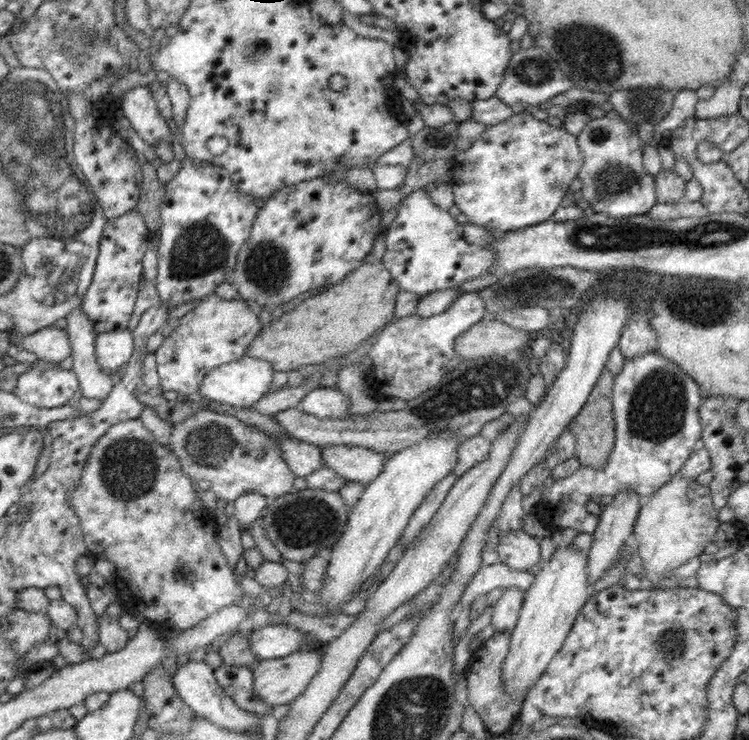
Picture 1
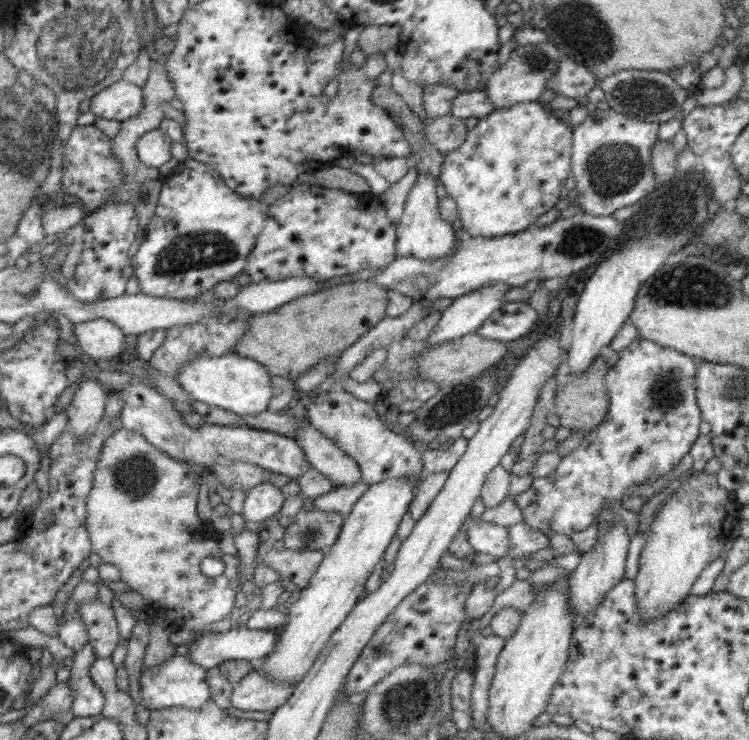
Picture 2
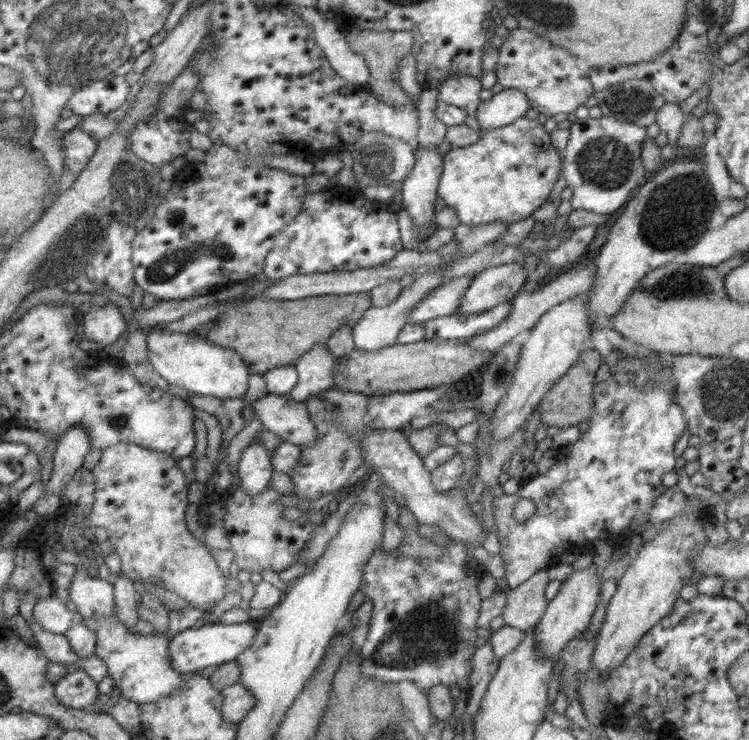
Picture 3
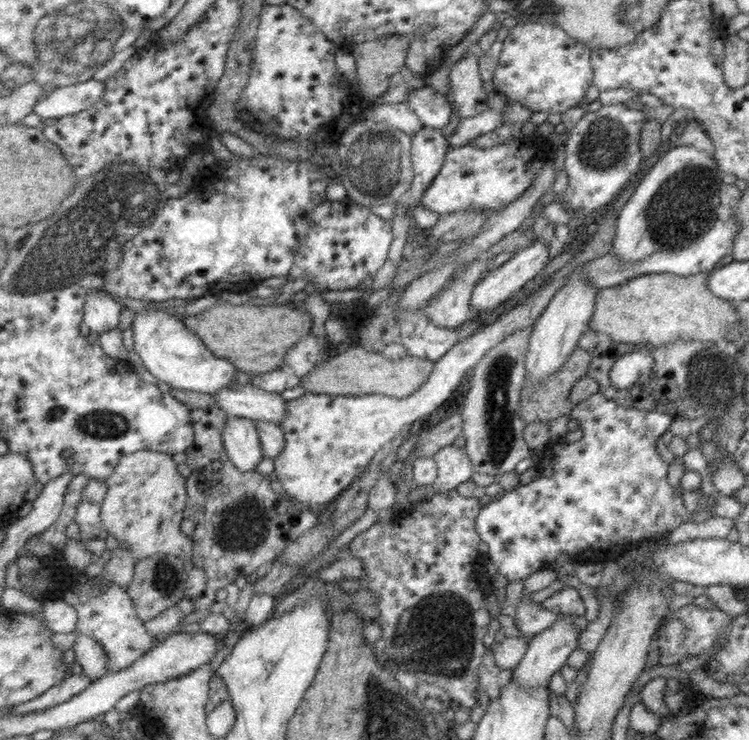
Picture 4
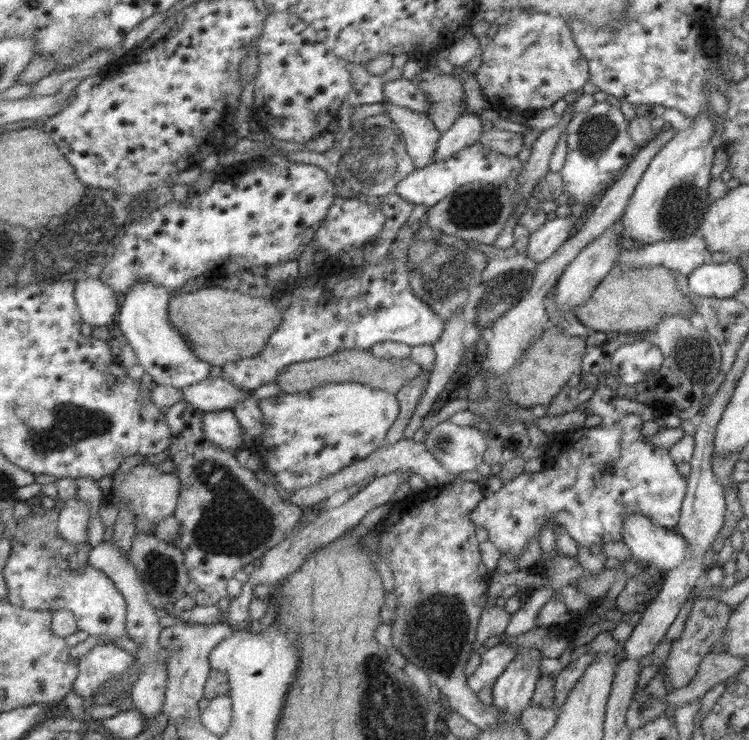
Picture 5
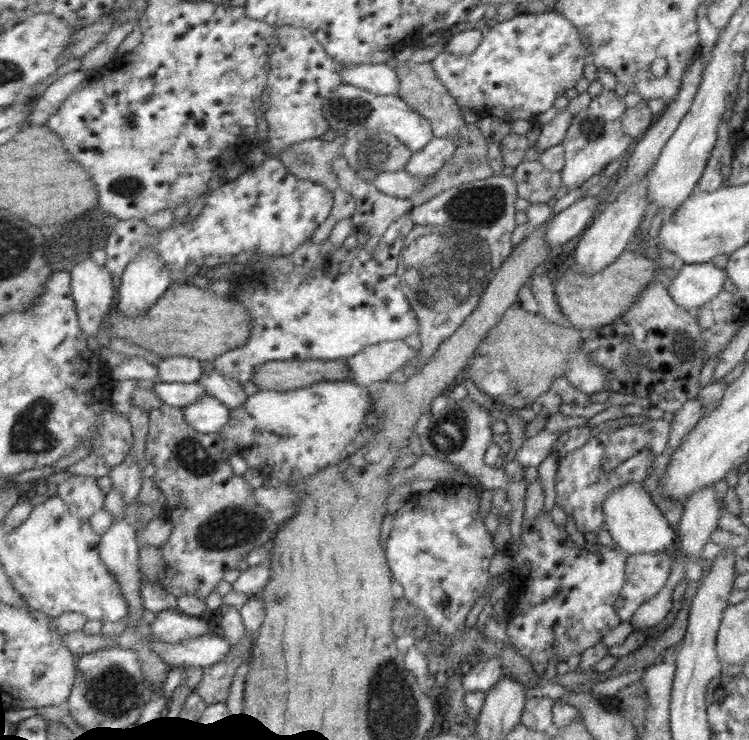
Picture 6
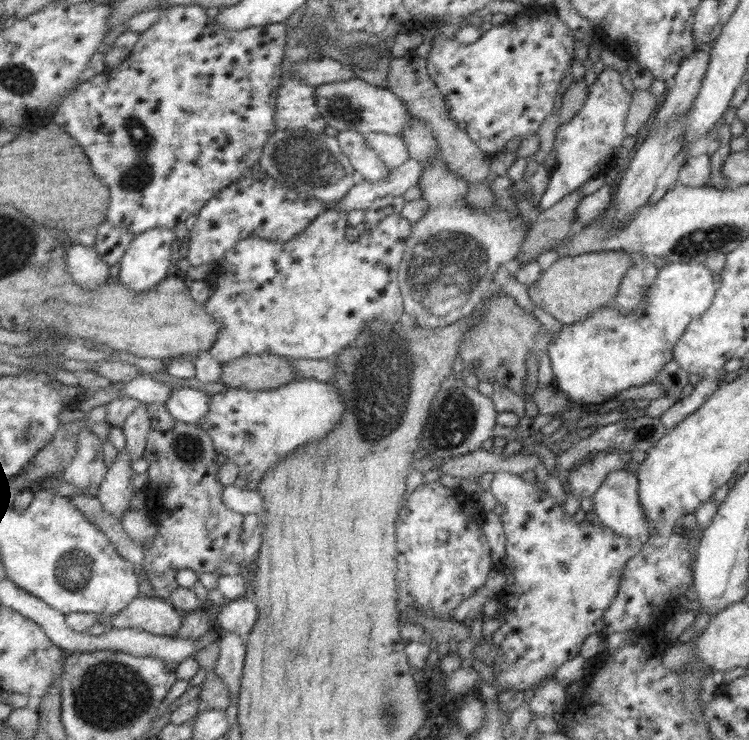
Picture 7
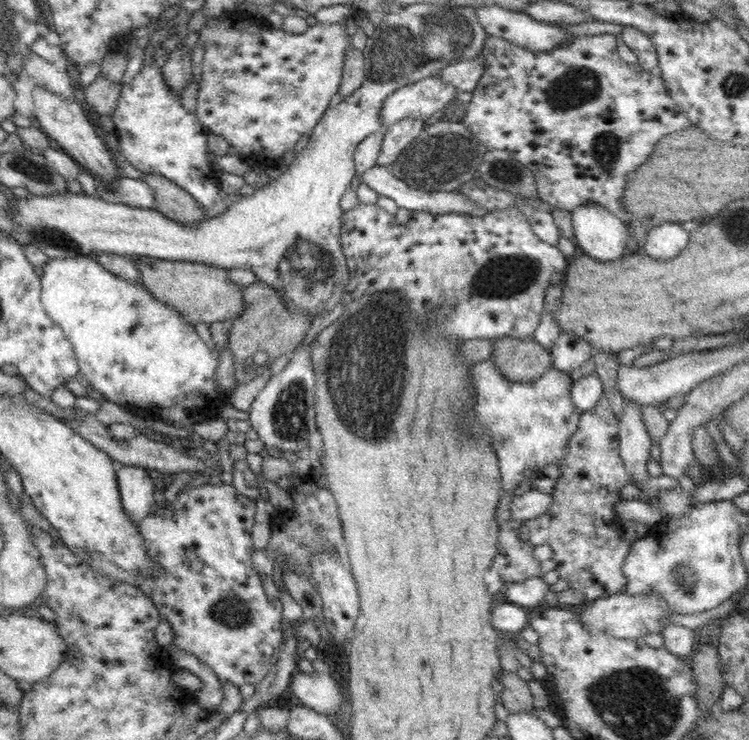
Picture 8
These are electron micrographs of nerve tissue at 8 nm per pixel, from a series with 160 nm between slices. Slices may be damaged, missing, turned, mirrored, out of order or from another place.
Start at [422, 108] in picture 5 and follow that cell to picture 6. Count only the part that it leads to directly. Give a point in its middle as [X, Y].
[380, 79]

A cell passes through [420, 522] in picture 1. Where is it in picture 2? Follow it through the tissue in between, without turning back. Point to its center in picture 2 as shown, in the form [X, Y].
[429, 487]

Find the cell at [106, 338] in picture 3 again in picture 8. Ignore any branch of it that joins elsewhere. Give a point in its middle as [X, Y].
[663, 242]

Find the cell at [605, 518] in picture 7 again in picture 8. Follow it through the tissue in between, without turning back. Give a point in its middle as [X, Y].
[137, 491]

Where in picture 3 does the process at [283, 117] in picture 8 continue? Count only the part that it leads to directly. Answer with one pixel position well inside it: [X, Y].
[555, 82]

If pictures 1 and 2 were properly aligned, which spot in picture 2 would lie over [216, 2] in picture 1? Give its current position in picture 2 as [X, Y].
[208, 18]

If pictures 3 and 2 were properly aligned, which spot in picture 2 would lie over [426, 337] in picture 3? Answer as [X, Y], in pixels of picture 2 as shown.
[427, 340]

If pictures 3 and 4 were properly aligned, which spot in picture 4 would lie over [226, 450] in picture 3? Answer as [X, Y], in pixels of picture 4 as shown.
[230, 449]

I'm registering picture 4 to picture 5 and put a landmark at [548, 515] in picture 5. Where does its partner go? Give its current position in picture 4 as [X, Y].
[545, 522]

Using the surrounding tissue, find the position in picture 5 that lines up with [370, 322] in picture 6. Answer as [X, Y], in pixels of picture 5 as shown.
[370, 322]

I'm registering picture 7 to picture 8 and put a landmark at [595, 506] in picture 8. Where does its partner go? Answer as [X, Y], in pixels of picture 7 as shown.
[159, 499]

